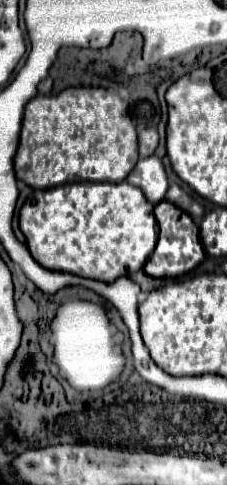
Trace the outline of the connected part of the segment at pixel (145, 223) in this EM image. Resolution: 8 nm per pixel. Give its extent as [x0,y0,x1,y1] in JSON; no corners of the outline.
[20,181,158,281]

